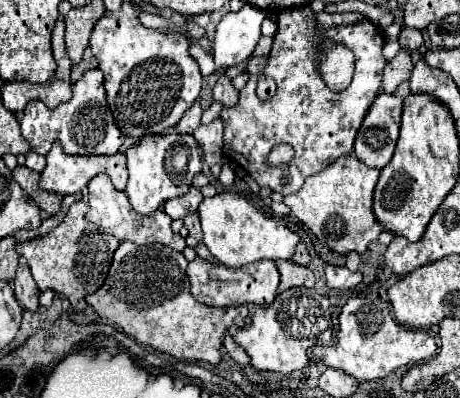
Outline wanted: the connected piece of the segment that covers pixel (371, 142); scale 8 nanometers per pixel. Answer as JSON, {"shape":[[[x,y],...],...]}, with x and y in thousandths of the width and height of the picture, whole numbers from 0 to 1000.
{"shape":[[[824,236],[815,246],[772,352],[772,392],[789,412],[824,427],[846,412],[867,347],[872,276],[876,246],[867,241]]]}

